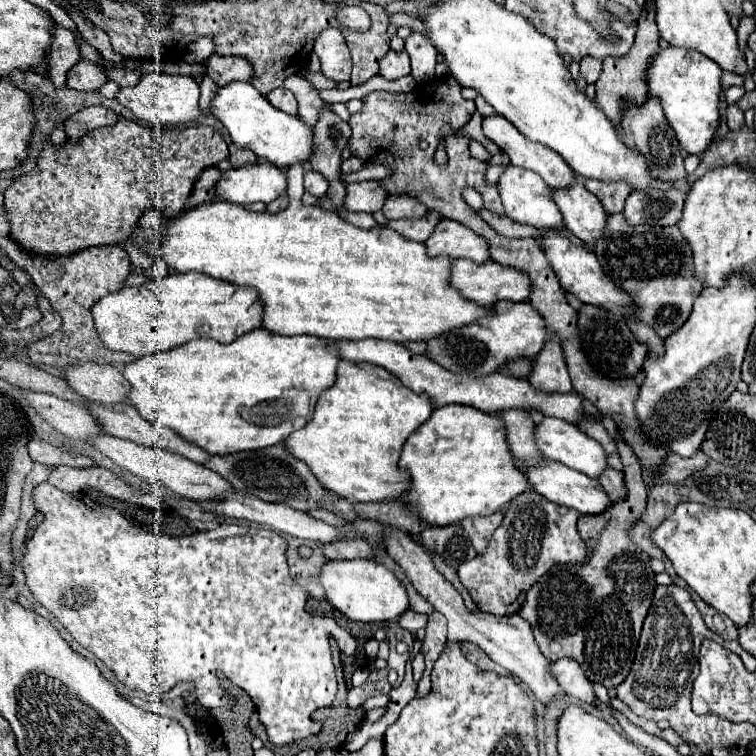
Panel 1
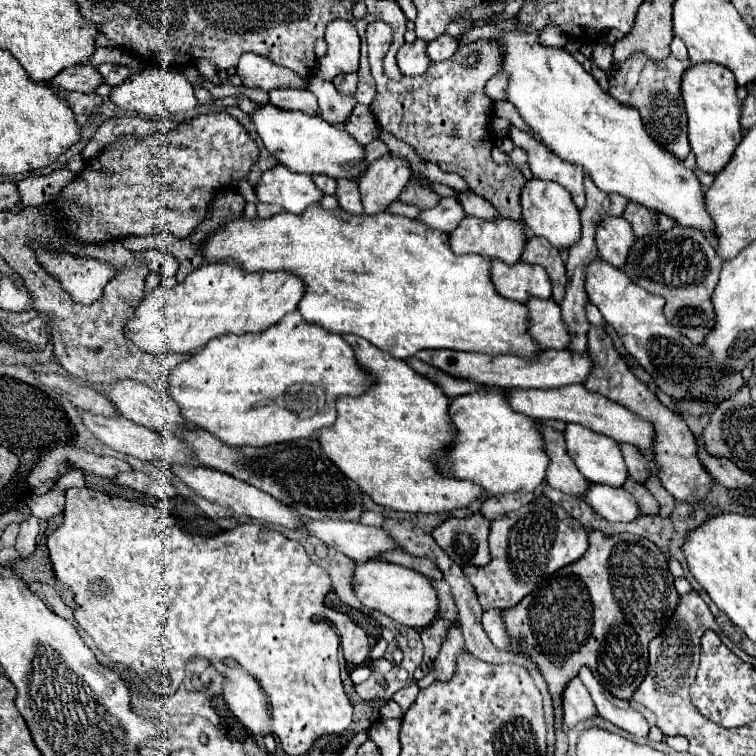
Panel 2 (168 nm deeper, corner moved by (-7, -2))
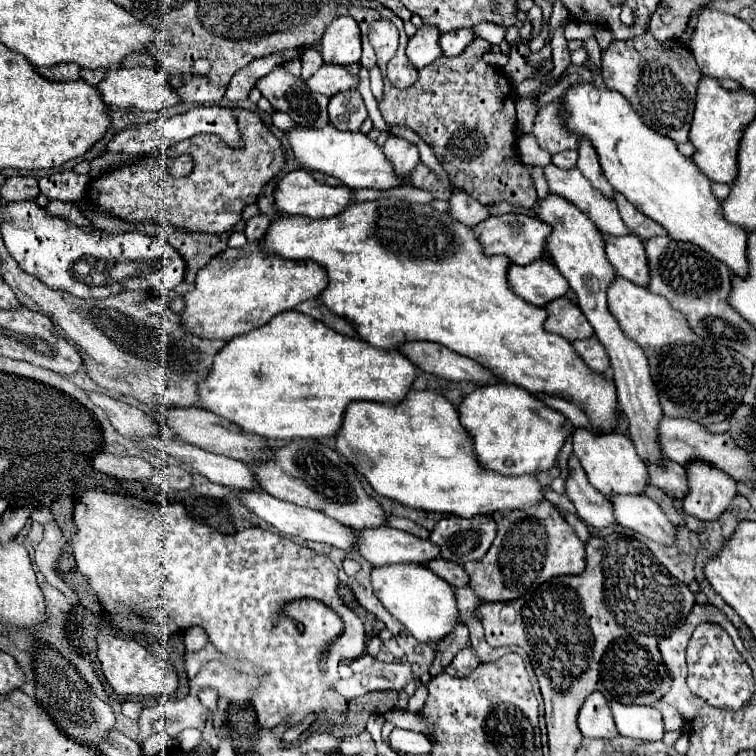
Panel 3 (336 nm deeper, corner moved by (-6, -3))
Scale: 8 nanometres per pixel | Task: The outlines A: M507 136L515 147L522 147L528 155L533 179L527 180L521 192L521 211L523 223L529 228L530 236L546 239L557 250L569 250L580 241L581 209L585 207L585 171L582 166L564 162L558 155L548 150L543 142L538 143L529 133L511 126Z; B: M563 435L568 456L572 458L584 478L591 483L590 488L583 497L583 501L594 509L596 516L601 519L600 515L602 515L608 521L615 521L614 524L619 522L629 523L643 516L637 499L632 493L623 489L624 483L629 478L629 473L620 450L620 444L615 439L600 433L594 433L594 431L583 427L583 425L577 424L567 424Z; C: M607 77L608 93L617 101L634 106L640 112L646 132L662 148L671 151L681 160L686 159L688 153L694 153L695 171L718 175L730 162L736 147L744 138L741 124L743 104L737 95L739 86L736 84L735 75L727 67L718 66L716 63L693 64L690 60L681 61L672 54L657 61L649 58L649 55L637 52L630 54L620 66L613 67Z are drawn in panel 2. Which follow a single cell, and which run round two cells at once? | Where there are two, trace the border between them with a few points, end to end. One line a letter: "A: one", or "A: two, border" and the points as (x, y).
A: two, border (534, 178), (551, 180), (560, 184), (569, 193), (573, 203), (580, 210)
B: two, border (591, 484), (600, 483), (622, 488)
C: two, border (692, 63), (680, 79), (680, 94), (683, 98), (686, 113), (686, 133), (691, 152)

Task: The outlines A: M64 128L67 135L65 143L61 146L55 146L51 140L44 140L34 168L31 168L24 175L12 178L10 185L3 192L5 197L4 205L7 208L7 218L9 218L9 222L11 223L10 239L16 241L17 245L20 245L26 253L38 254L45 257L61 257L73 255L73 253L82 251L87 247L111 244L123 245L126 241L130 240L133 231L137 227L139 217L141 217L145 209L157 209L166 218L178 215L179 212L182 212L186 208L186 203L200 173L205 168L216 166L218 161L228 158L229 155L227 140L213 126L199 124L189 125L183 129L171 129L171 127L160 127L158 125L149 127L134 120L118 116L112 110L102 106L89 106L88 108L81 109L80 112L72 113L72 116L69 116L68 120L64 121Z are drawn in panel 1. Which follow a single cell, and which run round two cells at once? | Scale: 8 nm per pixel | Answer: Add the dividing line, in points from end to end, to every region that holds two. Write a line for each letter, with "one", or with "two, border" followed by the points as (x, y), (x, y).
A: two, border (118, 116), (115, 122), (88, 130), (74, 139), (67, 139)

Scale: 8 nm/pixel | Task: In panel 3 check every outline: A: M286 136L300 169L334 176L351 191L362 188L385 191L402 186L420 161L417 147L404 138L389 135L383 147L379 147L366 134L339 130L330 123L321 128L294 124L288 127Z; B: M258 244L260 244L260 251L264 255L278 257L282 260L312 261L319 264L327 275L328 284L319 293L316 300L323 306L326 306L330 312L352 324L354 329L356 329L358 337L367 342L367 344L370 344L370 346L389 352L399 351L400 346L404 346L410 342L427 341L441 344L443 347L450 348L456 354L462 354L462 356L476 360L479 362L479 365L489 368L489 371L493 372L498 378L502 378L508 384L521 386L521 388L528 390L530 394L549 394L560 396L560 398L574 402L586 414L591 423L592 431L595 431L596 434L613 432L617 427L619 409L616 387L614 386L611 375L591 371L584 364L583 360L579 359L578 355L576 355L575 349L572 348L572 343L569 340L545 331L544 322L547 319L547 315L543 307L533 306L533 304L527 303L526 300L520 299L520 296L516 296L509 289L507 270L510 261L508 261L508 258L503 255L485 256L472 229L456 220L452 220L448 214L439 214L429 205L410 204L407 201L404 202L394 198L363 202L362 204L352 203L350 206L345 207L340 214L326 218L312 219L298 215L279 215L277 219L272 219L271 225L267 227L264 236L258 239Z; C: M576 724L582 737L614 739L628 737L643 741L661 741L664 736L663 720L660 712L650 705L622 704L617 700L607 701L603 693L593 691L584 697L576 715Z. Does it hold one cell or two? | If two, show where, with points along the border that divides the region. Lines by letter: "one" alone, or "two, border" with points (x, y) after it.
A: two, border (382, 147), (382, 154), (391, 165), (392, 170), (405, 180)
B: one
C: two, border (608, 701), (607, 706), (611, 719), (620, 736)

